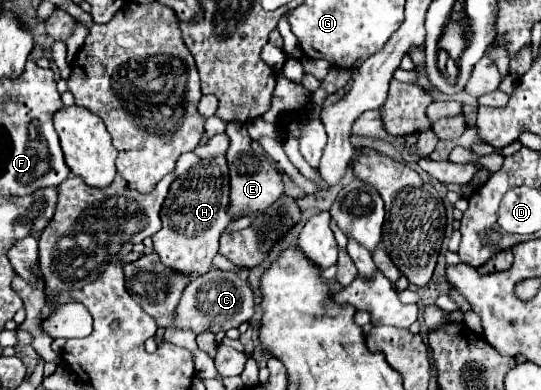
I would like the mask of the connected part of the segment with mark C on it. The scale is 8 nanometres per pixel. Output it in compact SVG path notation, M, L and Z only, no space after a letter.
M210 269L206 275L196 277L184 291L182 301L176 309L176 325L190 327L194 333L202 331L228 331L250 321L254 315L254 291L246 279L240 279L236 273L226 273L220 269Z

